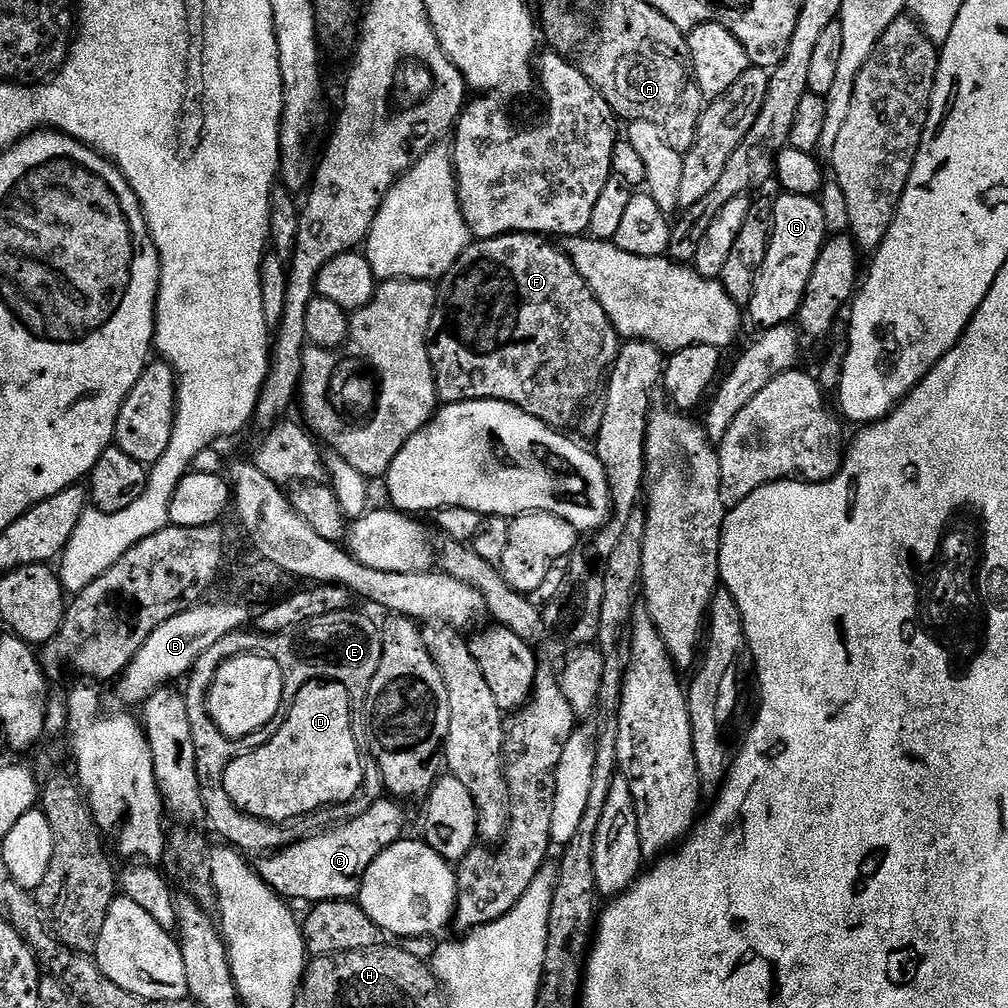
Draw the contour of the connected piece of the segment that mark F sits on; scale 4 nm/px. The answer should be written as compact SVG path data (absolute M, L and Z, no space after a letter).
M509 232L506 236L495 236L489 240L476 240L469 243L465 252L450 266L450 270L439 277L436 290L436 305L432 307L432 317L428 327L428 353L434 370L436 395L441 405L457 404L467 400L501 400L521 408L526 414L538 418L542 423L557 430L567 429L567 424L575 425L578 417L585 411L588 399L605 383L608 369L616 361L616 355L622 343L616 335L610 318L606 318L606 310L594 298L590 286L578 274L578 270L568 255L559 247L556 248L551 239L530 232Z

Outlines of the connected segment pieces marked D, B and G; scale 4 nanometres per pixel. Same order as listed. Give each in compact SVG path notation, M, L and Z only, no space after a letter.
M311 680L310 682L306 682L306 686L302 686L298 690L298 694L295 698L293 698L293 700L287 705L286 711L283 713L282 719L279 721L274 735L269 736L263 744L259 744L254 750L241 752L240 755L233 756L230 766L226 766L224 785L226 786L226 794L230 794L232 805L234 805L240 812L245 812L246 815L253 816L259 820L265 820L271 824L286 824L289 822L295 822L301 818L311 817L313 814L319 813L321 810L327 810L337 804L350 802L354 798L354 794L358 794L358 790L364 781L362 744L361 741L360 744L356 741L356 728L352 725L352 707L354 707L352 696L346 690L346 686L342 686L338 681Z
M201 602L194 608L188 608L182 614L174 614L170 622L162 622L150 638L134 654L134 658L126 666L123 674L115 681L116 696L124 704L143 705L145 700L154 694L154 690L163 688L176 682L176 679L187 677L192 671L194 662L198 662L198 657L218 638L222 638L231 632L239 632L245 627L248 620L248 612L240 604L208 604Z
M784 192L775 197L772 206L772 237L766 250L766 258L762 258L762 266L754 278L754 294L746 305L746 316L757 324L757 329L773 328L779 324L787 324L796 315L806 294L806 282L810 282L810 274L814 274L814 262L818 262L818 254L829 235L826 218L822 214L822 206L816 196L799 196Z

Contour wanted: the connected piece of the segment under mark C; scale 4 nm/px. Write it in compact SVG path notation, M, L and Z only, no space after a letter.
M381 798L358 818L297 840L279 852L261 855L258 863L260 876L289 902L308 900L307 903L313 905L331 900L356 900L366 870L370 870L374 858L405 835L403 807L405 805L395 799Z

